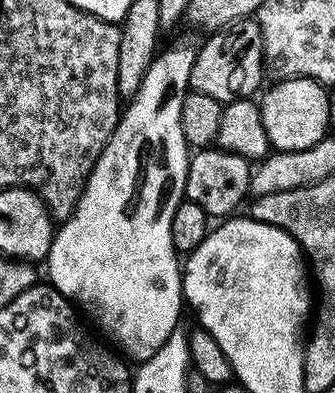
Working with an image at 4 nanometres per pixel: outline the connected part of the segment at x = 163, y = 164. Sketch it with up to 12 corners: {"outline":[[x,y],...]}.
{"outline":[[199,40],[155,55],[44,266],[151,359],[179,330],[172,216]]}

